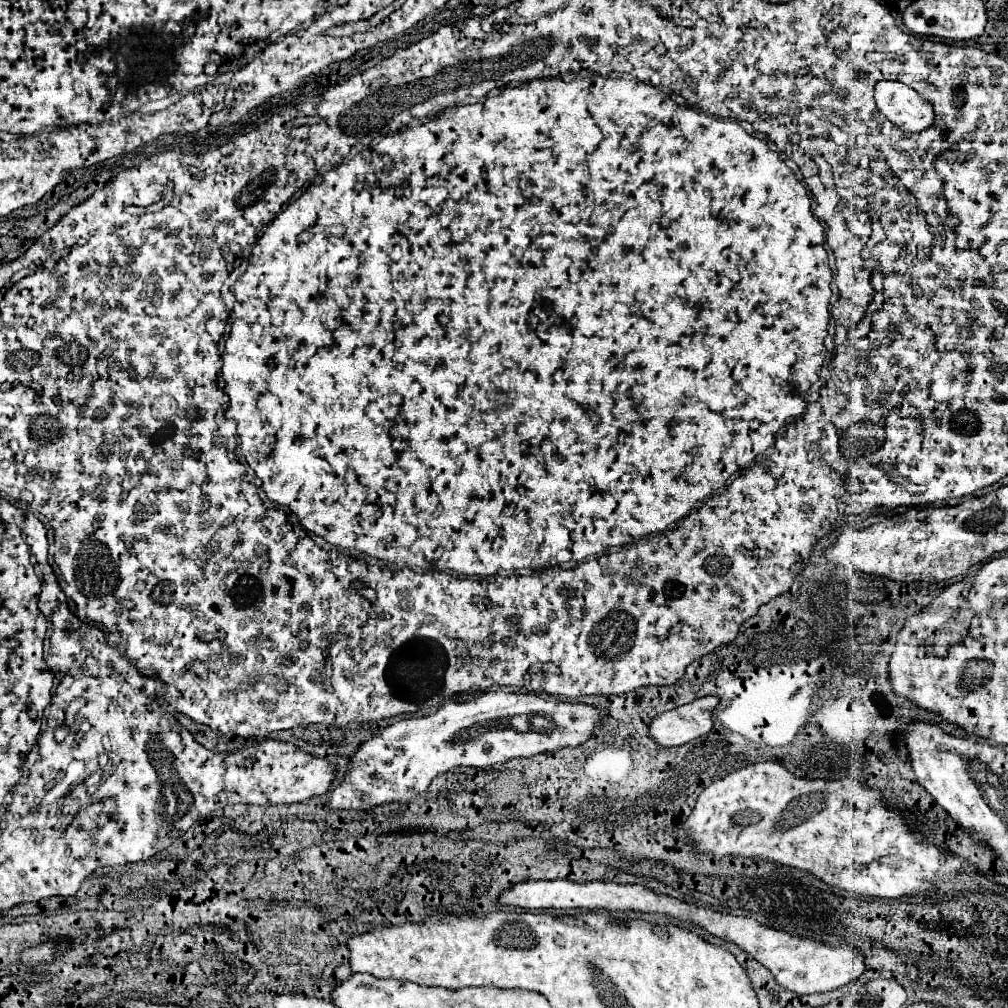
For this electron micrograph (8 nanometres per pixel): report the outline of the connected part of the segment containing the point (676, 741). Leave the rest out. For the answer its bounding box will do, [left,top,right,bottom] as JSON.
[651,696,717,746]

